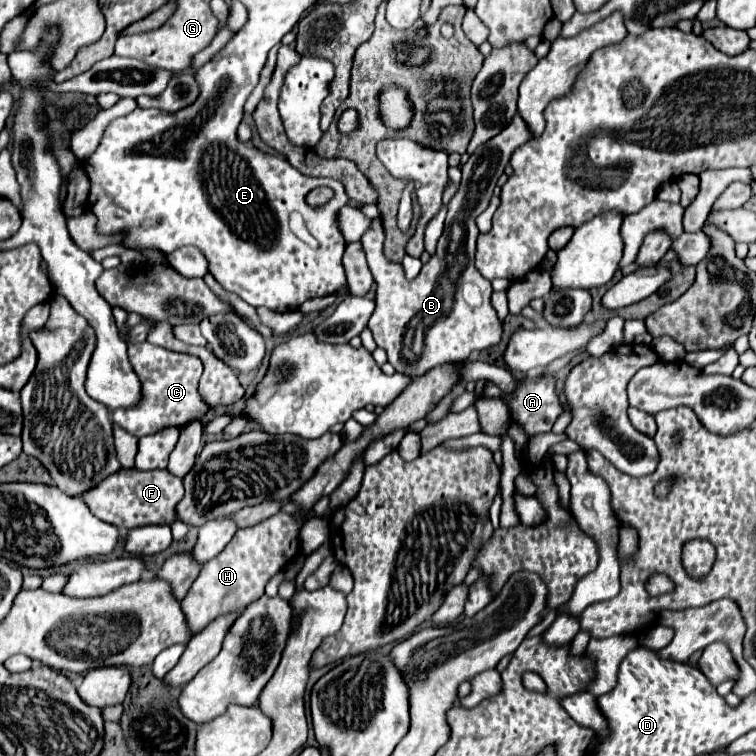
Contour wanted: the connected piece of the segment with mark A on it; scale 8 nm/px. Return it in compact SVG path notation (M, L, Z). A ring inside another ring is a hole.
M537 374L537 376L525 376L521 380L515 380L517 386L511 394L503 392L495 382L485 382L485 388L483 388L483 398L501 398L507 408L509 408L509 418L511 422L519 424L527 438L531 436L537 436L537 434L543 434L543 432L551 432L555 420L559 418L559 414L563 412L563 404L557 396L557 390L555 390L555 376L545 376L545 374Z

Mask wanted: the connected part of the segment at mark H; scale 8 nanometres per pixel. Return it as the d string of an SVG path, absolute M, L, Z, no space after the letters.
M279 512L261 524L241 528L229 546L223 548L213 560L209 560L199 578L189 588L187 596L181 602L185 610L189 628L197 634L203 626L207 626L213 618L233 612L237 608L245 608L247 604L259 600L263 596L265 584L281 572L299 552L299 528L301 522L285 512Z

